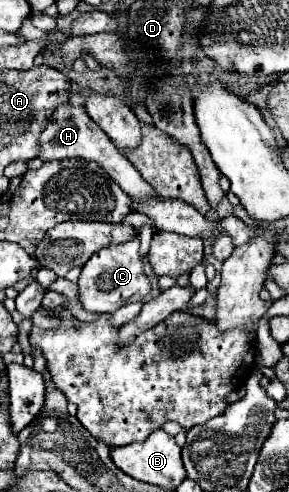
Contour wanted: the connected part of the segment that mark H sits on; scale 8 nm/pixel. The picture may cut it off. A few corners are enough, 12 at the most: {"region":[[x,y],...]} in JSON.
{"region":[[59,106],[41,160],[97,162],[133,202],[157,198],[83,108]]}

